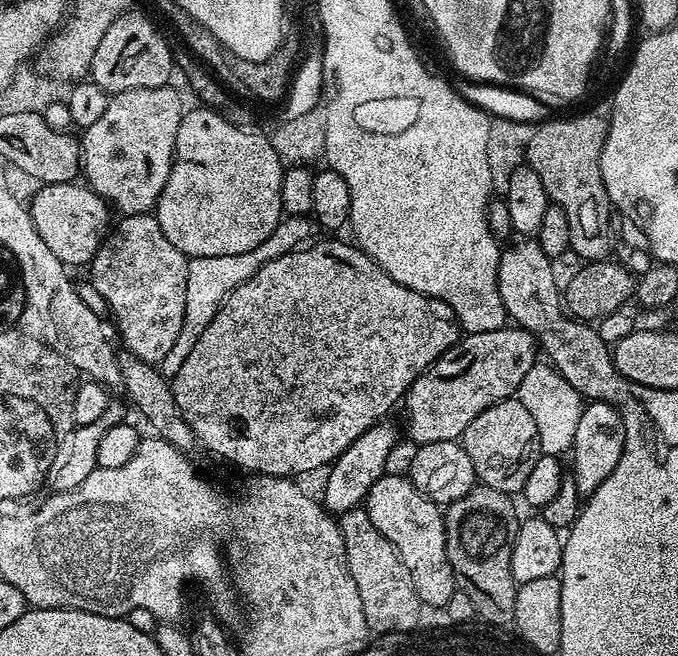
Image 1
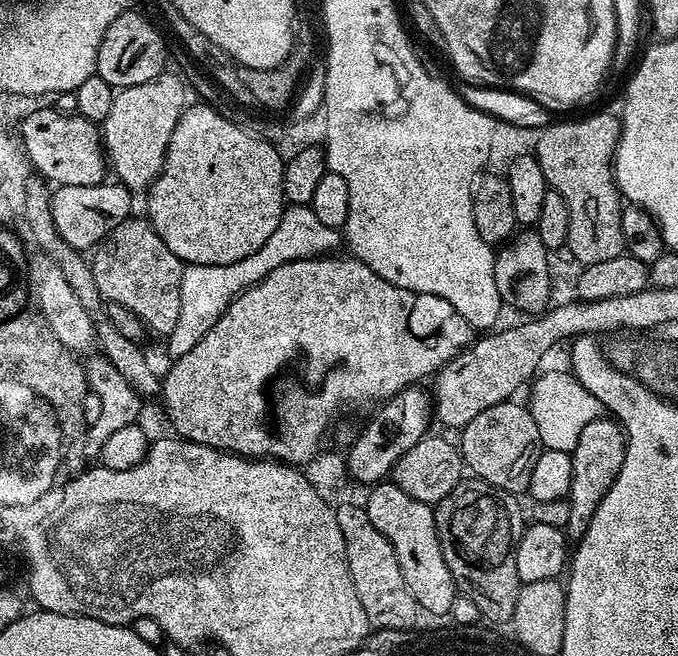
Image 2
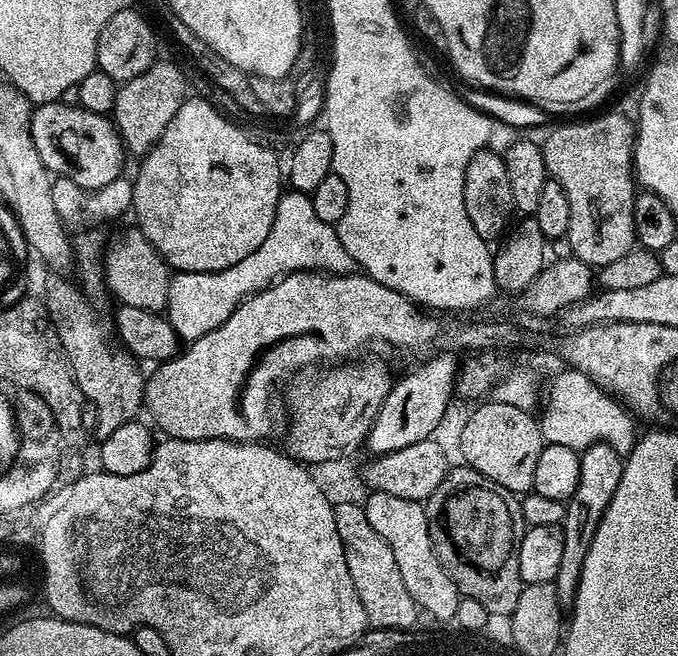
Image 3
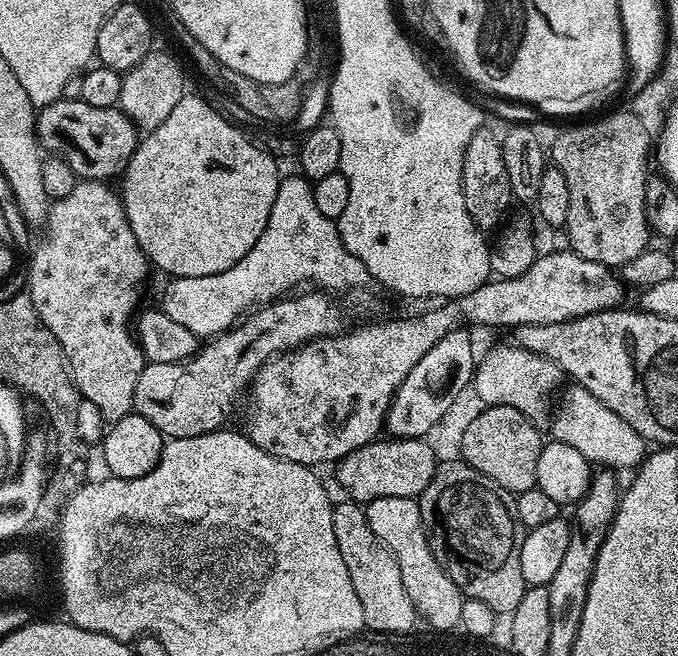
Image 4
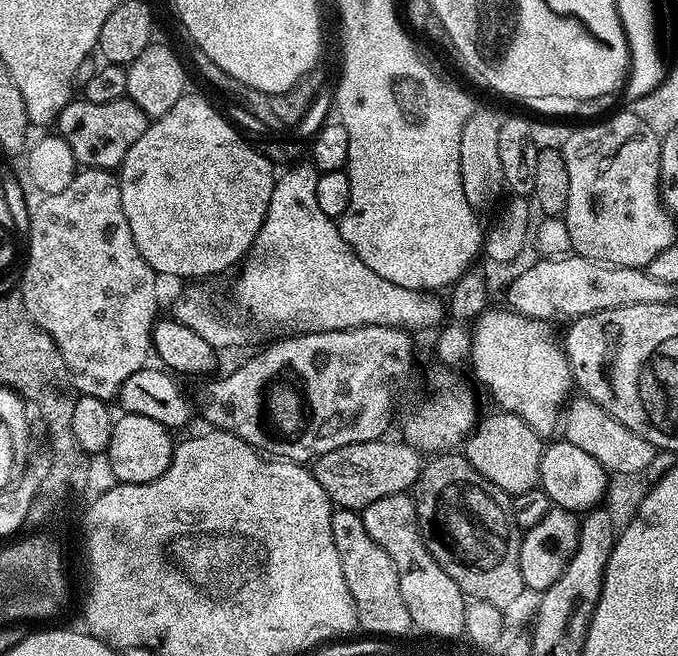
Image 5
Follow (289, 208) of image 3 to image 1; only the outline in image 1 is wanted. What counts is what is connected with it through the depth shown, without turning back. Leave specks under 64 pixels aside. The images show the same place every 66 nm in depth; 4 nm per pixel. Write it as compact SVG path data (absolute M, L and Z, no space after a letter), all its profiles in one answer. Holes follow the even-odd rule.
M285 215L274 234L266 238L266 242L261 242L259 246L254 246L254 250L246 250L246 254L230 254L229 256L219 256L218 258L191 258L188 262L189 274L186 279L186 306L185 317L182 321L181 333L178 334L177 341L173 349L166 354L163 361L158 364L164 376L171 378L182 362L186 362L186 354L194 350L194 342L202 338L202 330L214 318L214 314L219 310L220 304L230 293L240 284L245 284L249 278L258 271L266 262L278 258L287 252L294 252L309 239L314 224L308 216Z

